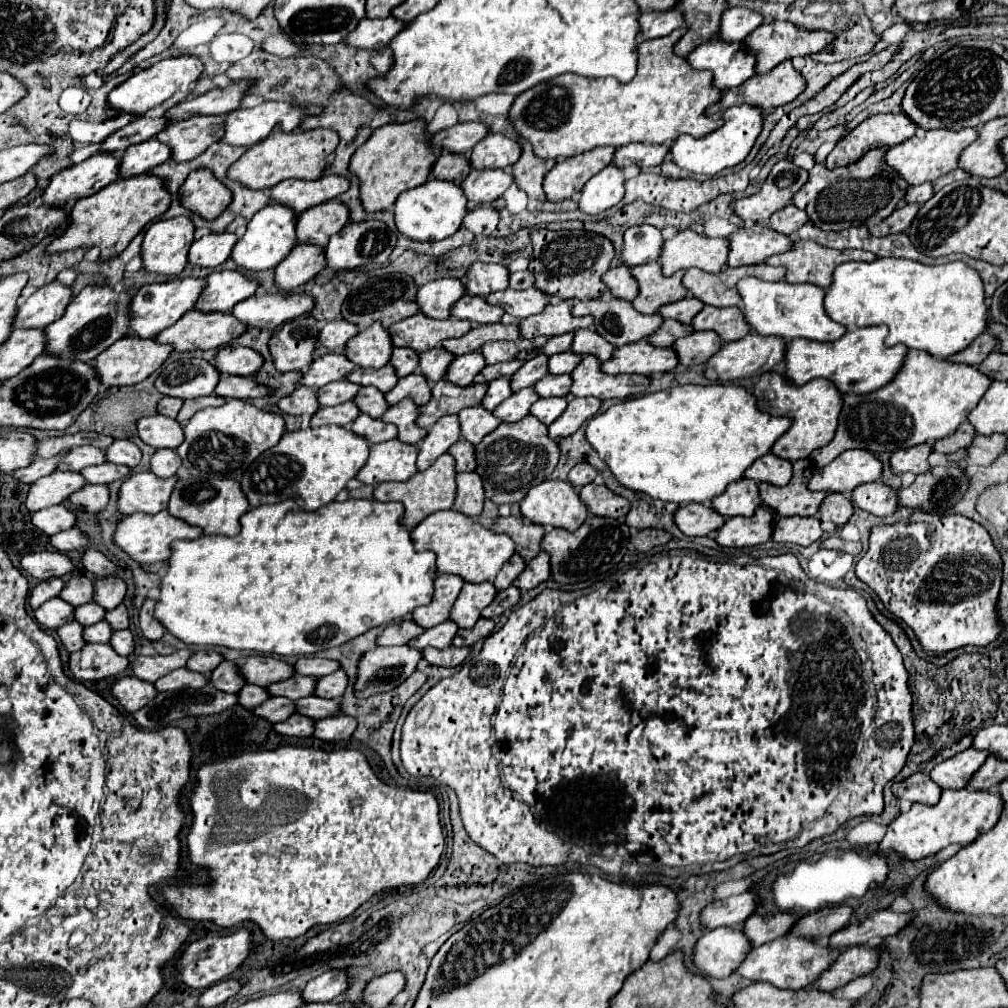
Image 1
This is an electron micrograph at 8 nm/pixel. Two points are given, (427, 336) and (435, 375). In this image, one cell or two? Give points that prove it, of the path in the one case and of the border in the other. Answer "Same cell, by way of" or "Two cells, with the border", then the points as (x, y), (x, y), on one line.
Two cells, with the border (420, 354), (424, 353), (425, 351), (429, 351), (429, 349), (434, 349), (435, 347), (437, 347), (437, 345), (442, 344)

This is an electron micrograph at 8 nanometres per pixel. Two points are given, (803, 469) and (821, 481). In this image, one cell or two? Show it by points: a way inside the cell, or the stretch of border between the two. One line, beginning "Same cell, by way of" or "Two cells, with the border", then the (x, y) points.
Two cells, with the border (815, 467), (813, 471), (813, 476), (809, 481), (808, 488), (811, 491), (825, 492), (826, 494)

